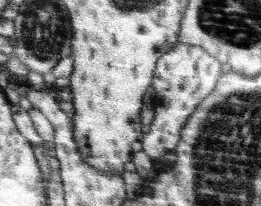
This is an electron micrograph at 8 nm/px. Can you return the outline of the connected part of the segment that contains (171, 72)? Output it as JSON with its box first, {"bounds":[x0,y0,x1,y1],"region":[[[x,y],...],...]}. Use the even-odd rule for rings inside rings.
{"bounds":[144,43,223,166],"region":[[[178,43],[156,64],[156,79],[153,84],[155,94],[150,100],[155,118],[149,127],[149,134],[144,138],[145,154],[154,162],[165,166],[165,161],[162,159],[179,144],[181,128],[185,126],[185,122],[201,101],[217,86],[219,76],[223,72],[222,63],[199,46]]]}

